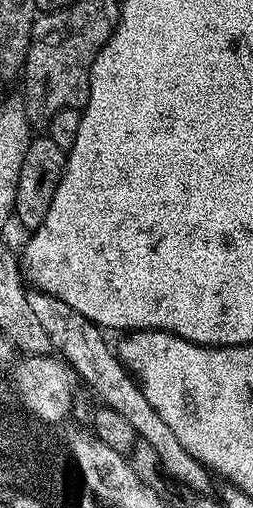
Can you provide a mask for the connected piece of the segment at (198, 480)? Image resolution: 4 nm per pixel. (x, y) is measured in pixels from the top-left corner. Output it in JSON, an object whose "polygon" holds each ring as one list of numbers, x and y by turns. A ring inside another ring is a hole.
{"polygon":[[29,289,25,291,25,295,32,312,39,317,40,324,47,331,47,337,59,348,59,354,63,356,65,362,77,372,80,382,90,392,93,390,95,394,101,395,100,402,104,406,115,409,115,413,120,413,131,424,131,429,135,429,138,440,155,449,165,474,176,483,187,485,187,489,192,491,212,492,209,490,213,487,214,476,205,466,193,459,191,453,183,449,183,445,179,445,175,433,171,433,163,417,159,417,159,413,151,409,151,401,143,397,140,383,133,378,125,364,115,354,114,348,113,351,109,348,109,343,105,340,106,332,91,321,87,321,83,313,71,309,67,301,59,301,59,297,49,295,46,291]]}

